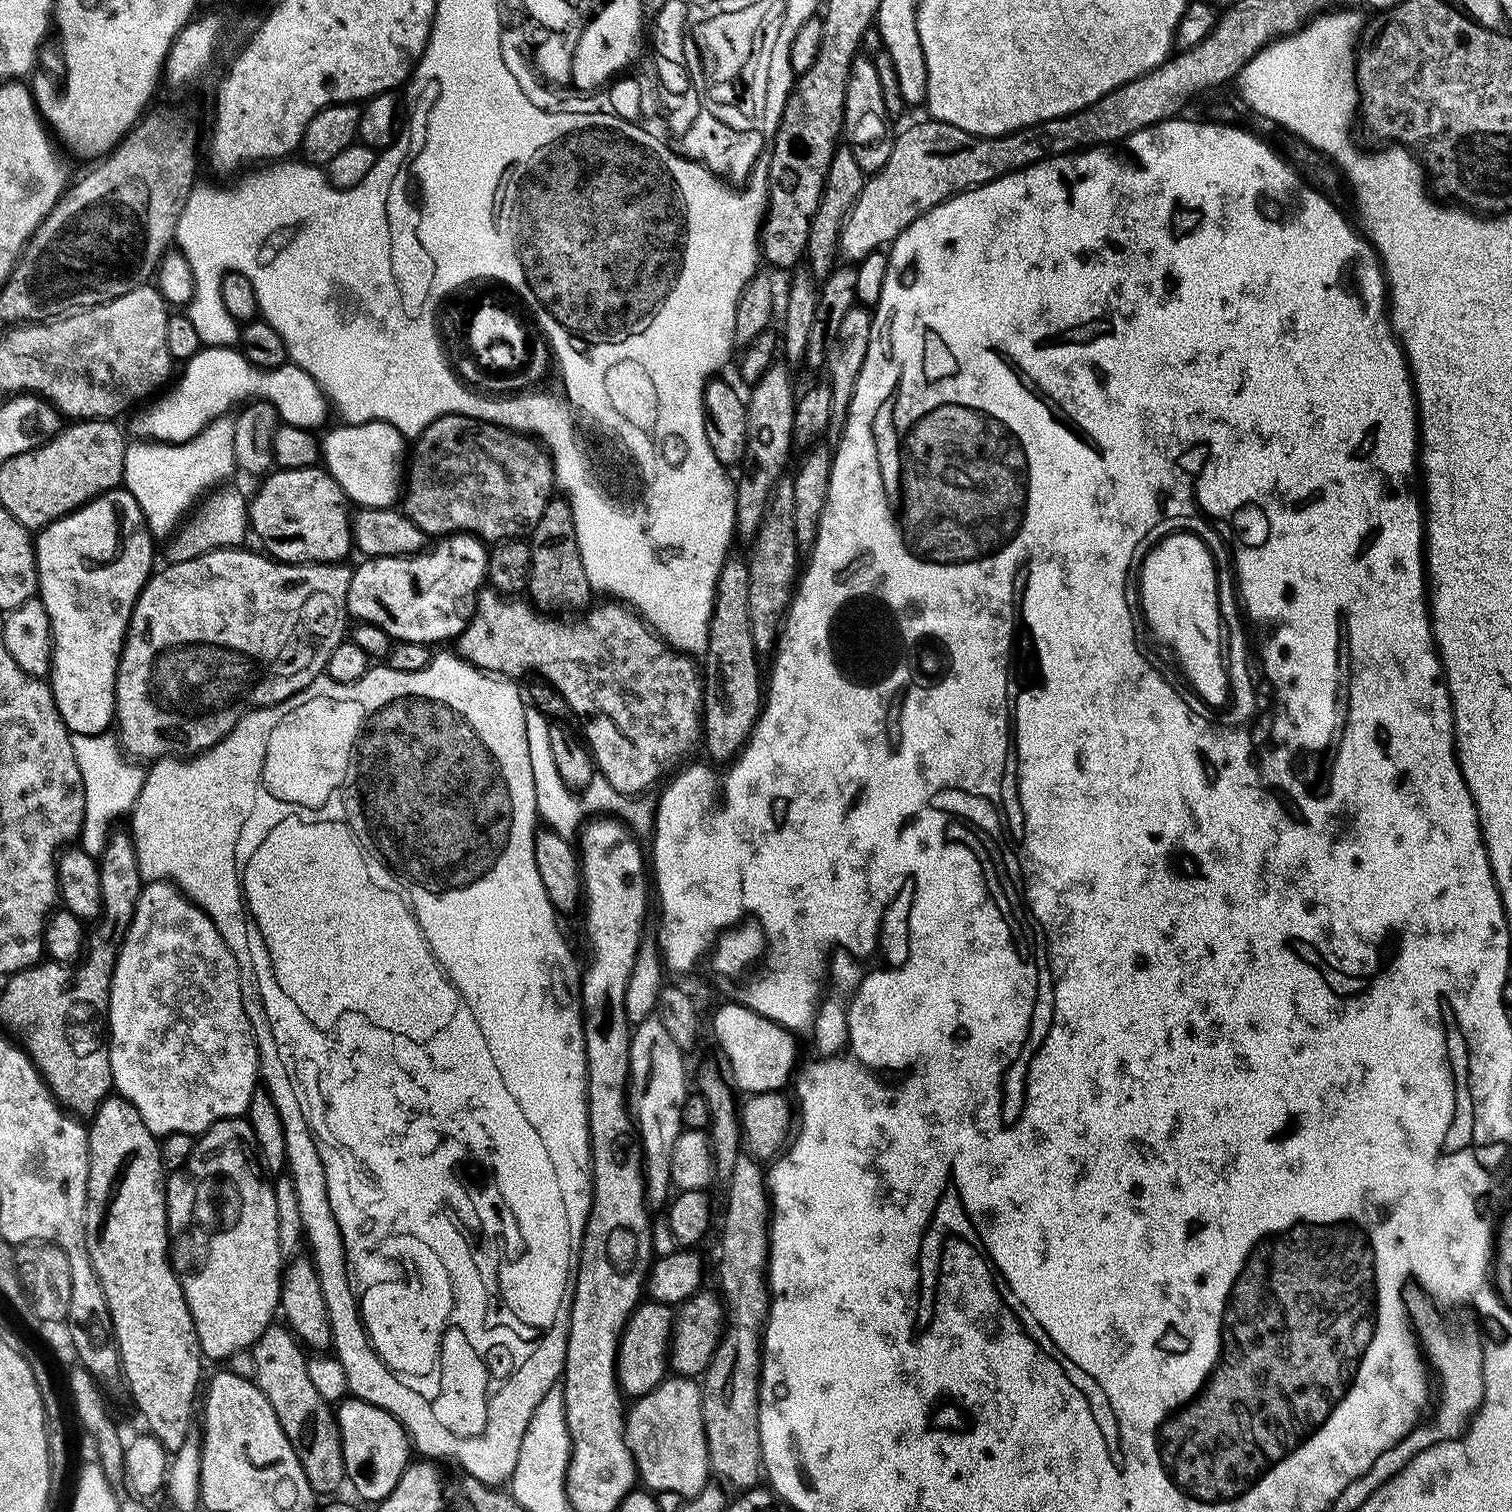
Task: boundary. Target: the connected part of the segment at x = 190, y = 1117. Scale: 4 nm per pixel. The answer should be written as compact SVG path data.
M153 880L145 883L134 910L134 918L126 930L123 942L116 954L116 965L110 986L108 1003L108 1053L110 1070L115 1091L136 1107L142 1114L142 1122L152 1131L153 1136L163 1138L175 1132L201 1134L207 1131L216 1120L228 1117L243 1117L250 1106L250 1098L258 1091L260 1071L260 1051L256 1048L256 1035L252 1032L250 1018L242 1002L240 967L230 946L214 926L214 922L197 904L192 903L175 884L166 880Z

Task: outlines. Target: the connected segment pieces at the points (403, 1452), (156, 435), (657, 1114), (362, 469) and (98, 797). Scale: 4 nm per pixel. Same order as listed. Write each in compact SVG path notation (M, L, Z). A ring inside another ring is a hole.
M345 1398L335 1405L336 1425L340 1431L340 1445L342 1446L342 1458L344 1459L344 1475L347 1483L352 1484L352 1488L364 1500L379 1502L385 1500L398 1486L402 1474L408 1469L410 1457L410 1441L404 1427L398 1423L389 1412L374 1406L365 1400L355 1398Z
M232 346L201 347L184 365L184 372L170 392L165 391L150 410L139 414L132 422L132 430L142 440L157 443L184 443L192 440L206 425L220 416L227 416L235 404L244 406L251 401L265 400L272 404L279 419L290 426L309 430L330 416L330 405L324 391L302 370L291 362L281 368L255 368L243 352Z
M649 1014L633 1027L628 1067L628 1107L642 1149L646 1200L653 1209L663 1209L669 1199L671 1156L685 1127L683 1106L689 1098L690 1088L684 1058L686 1052L674 1042L659 1015Z
M371 420L360 424L338 424L321 439L321 457L325 468L340 486L349 501L363 508L393 507L400 498L408 460L408 442L392 423Z
M112 734L73 736L72 745L74 758L78 758L78 770L82 774L86 796L86 814L78 844L86 854L99 858L103 856L104 847L108 845L109 835L113 831L112 820L118 819L123 812L124 815L131 813L132 807L135 806L144 785L145 769L125 755L117 737Z

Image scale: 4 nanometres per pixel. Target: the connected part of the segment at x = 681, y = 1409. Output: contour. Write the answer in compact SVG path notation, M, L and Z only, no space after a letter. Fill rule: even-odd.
M673 1375L673 1380L661 1379L656 1387L646 1395L639 1397L636 1404L627 1409L624 1421L624 1440L636 1463L636 1475L639 1483L653 1493L673 1492L679 1498L696 1496L710 1482L708 1463L708 1443L700 1405L700 1384L695 1379Z

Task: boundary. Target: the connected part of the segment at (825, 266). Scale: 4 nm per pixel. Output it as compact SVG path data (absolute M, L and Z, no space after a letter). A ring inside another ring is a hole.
M846 146L837 147L836 153L830 158L830 170L826 174L826 182L822 190L822 198L818 202L818 210L814 212L814 218L810 222L810 238L806 262L810 267L813 277L823 278L831 274L837 267L838 253L840 251L840 231L844 225L844 219L848 217L849 210L854 206L858 194L862 194L866 173L854 154Z

